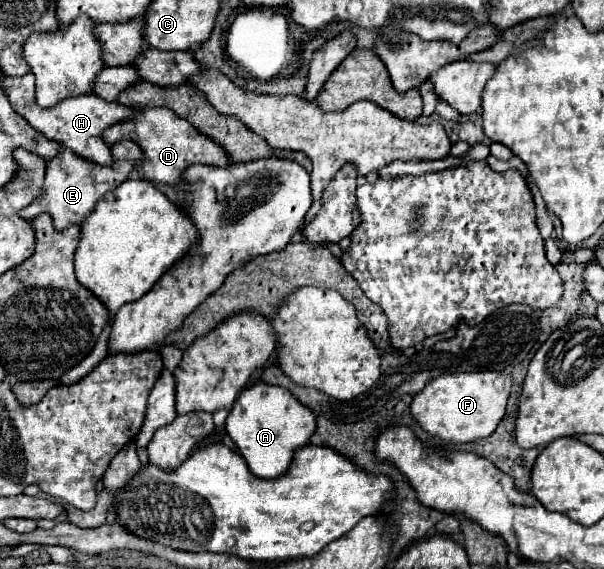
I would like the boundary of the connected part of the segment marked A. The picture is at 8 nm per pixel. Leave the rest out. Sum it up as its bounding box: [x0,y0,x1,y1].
[226,381,316,479]

